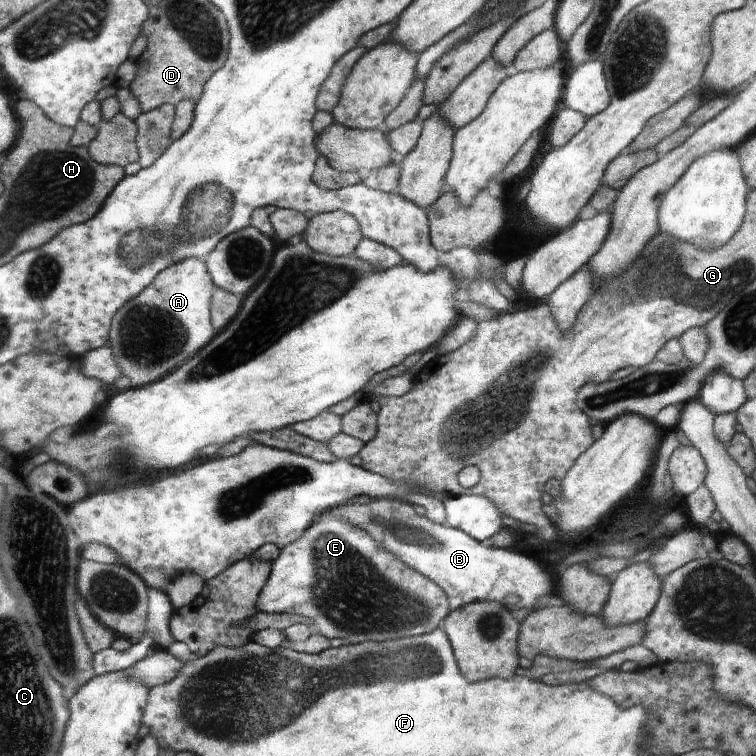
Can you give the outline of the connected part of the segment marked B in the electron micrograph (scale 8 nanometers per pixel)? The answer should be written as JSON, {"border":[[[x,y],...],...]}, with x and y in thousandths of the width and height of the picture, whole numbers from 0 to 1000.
{"border":[[[492,659],[492,661],[487,661],[487,664],[471,664],[471,667],[458,667],[458,669],[452,669],[452,672],[450,672],[450,675],[447,675],[447,672],[444,672],[444,675],[442,675],[442,677],[439,677],[439,680],[442,680],[442,683],[450,683],[450,685],[458,685],[458,688],[463,688],[463,690],[466,690],[466,693],[474,693],[474,696],[476,696],[476,698],[481,698],[481,701],[484,701],[484,704],[487,704],[487,706],[489,706],[489,709],[495,709],[495,712],[497,712],[497,714],[500,714],[500,717],[503,717],[503,720],[505,720],[505,722],[508,722],[508,725],[513,726],[513,730],[519,730],[519,735],[526,735],[529,738],[529,741],[532,741],[534,743],[534,746],[542,747],[544,751],[553,754],[553,757],[558,758],[560,762],[563,762],[567,767],[575,769],[577,772],[579,772],[582,775],[582,778],[585,778],[587,780],[587,784],[591,786],[593,794],[598,794],[598,807],[606,807],[606,806],[608,806],[608,804],[611,804],[622,798],[639,796],[639,795],[655,795],[655,796],[659,796],[660,799],[664,799],[665,802],[669,802],[669,804],[677,804],[677,808],[684,808],[685,811],[693,812],[693,811],[697,811],[697,810],[701,810],[701,808],[705,808],[706,806],[709,806],[709,802],[712,802],[712,799],[714,799],[714,791],[720,791],[720,788],[728,788],[728,786],[731,786],[731,787],[738,786],[738,767],[737,767],[737,783],[733,784],[733,765],[730,765],[730,770],[728,770],[728,757],[725,757],[725,754],[720,754],[720,751],[717,751],[717,749],[714,749],[714,746],[712,746],[712,743],[706,743],[706,741],[701,741],[701,738],[698,738],[698,735],[693,735],[693,733],[685,733],[685,730],[680,730],[680,728],[661,726],[661,725],[656,725],[656,724],[651,722],[647,718],[632,717],[628,714],[627,710],[622,710],[622,709],[619,709],[618,705],[610,704],[607,700],[601,700],[595,694],[578,693],[577,690],[574,690],[571,688],[566,688],[566,685],[562,683],[553,683],[553,680],[550,680],[548,676],[548,672],[545,669],[544,663],[536,663],[536,661],[528,661],[528,660],[495,660],[495,659]]]}

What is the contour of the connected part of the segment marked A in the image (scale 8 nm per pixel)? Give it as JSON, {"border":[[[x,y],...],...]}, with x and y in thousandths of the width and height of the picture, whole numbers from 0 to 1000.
{"border":[[[251,341],[214,360],[212,370],[206,370],[196,386],[188,386],[188,392],[153,415],[143,458],[151,463],[161,495],[167,495],[180,513],[214,503],[286,447],[288,437],[280,418],[284,381],[274,344]]]}

